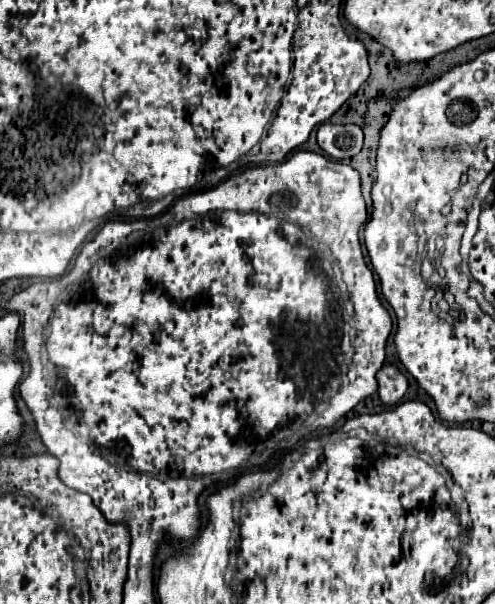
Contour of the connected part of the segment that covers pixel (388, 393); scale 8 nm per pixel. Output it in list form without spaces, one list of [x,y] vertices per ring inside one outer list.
[[[385,365],[379,373],[377,373],[377,381],[379,381],[379,399],[385,405],[397,405],[405,391],[407,391],[407,377],[393,365]]]

